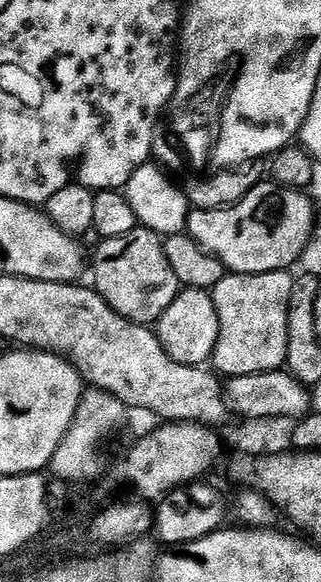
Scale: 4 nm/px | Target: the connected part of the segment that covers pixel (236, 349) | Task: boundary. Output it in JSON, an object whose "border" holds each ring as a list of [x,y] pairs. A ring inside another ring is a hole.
{"border":[[[284,270],[255,275],[227,273],[213,287],[216,313],[220,317],[220,337],[216,341],[212,367],[219,376],[255,375],[277,371],[285,364],[288,353],[288,305],[293,284],[294,275]]]}

